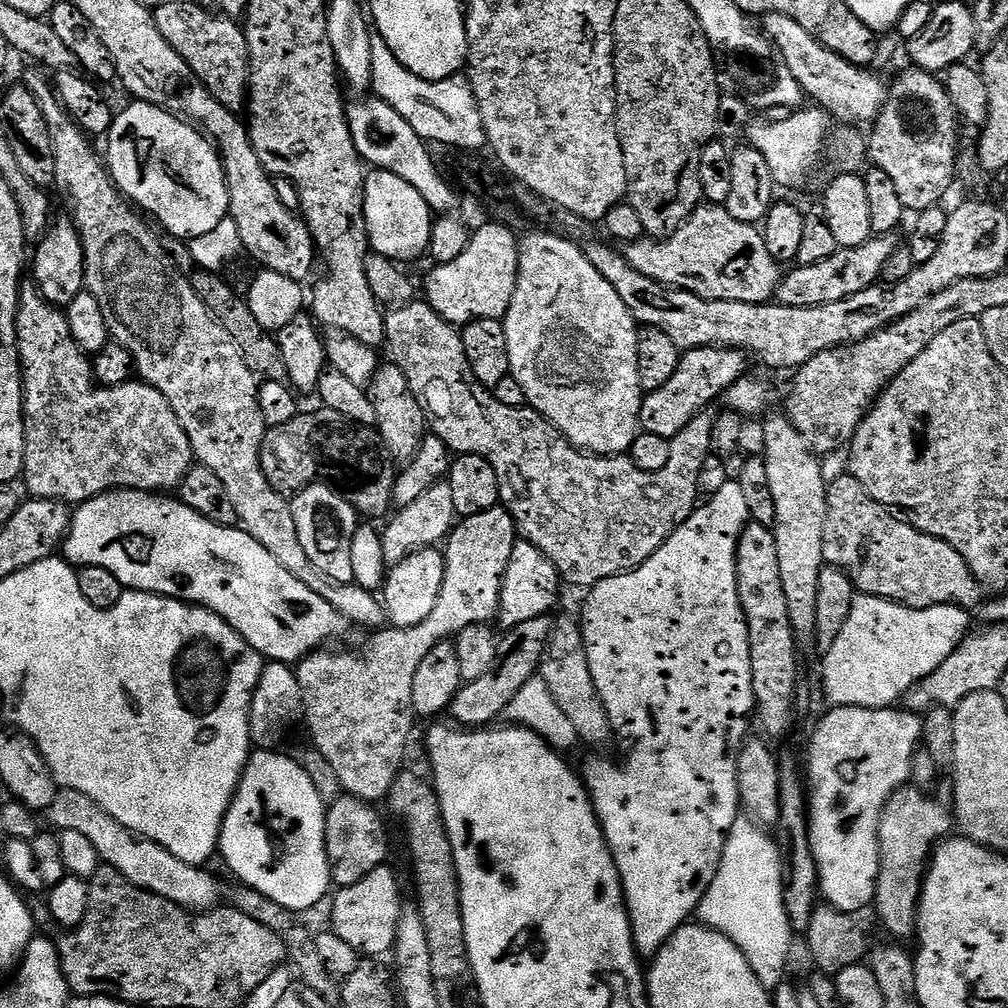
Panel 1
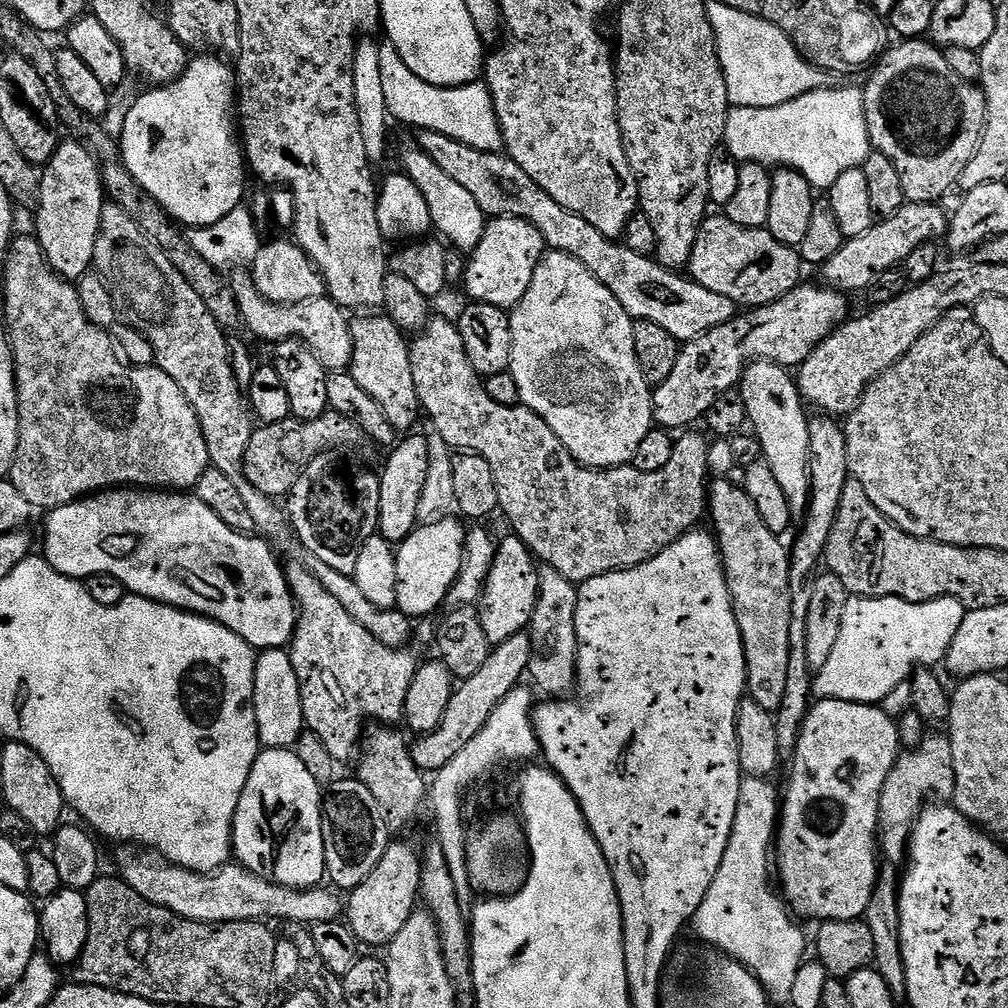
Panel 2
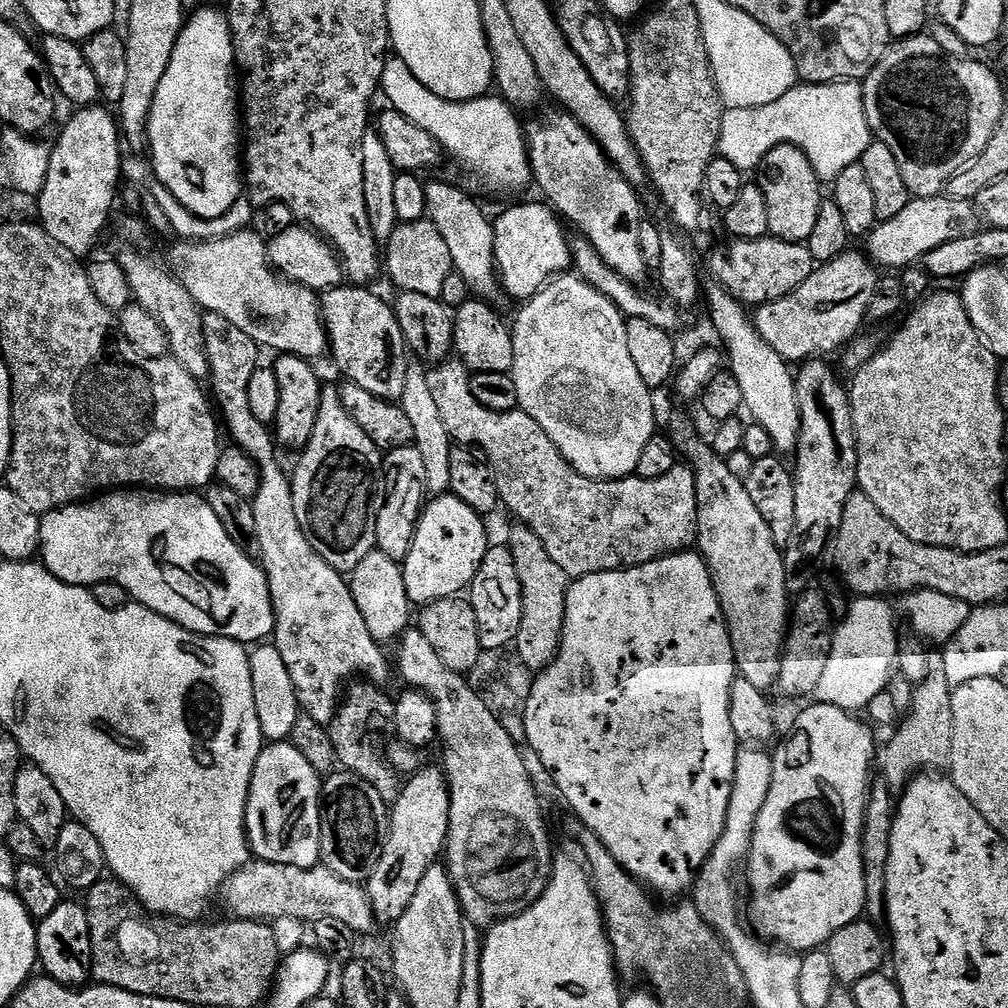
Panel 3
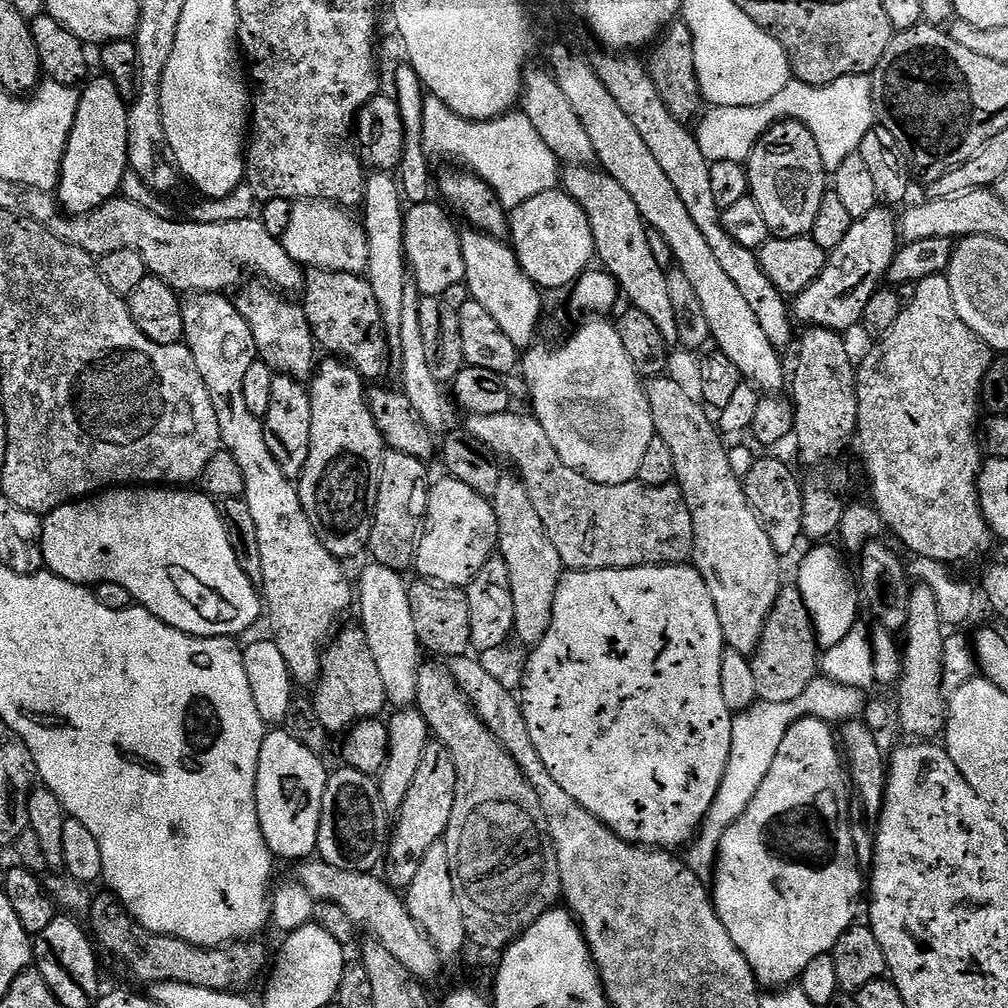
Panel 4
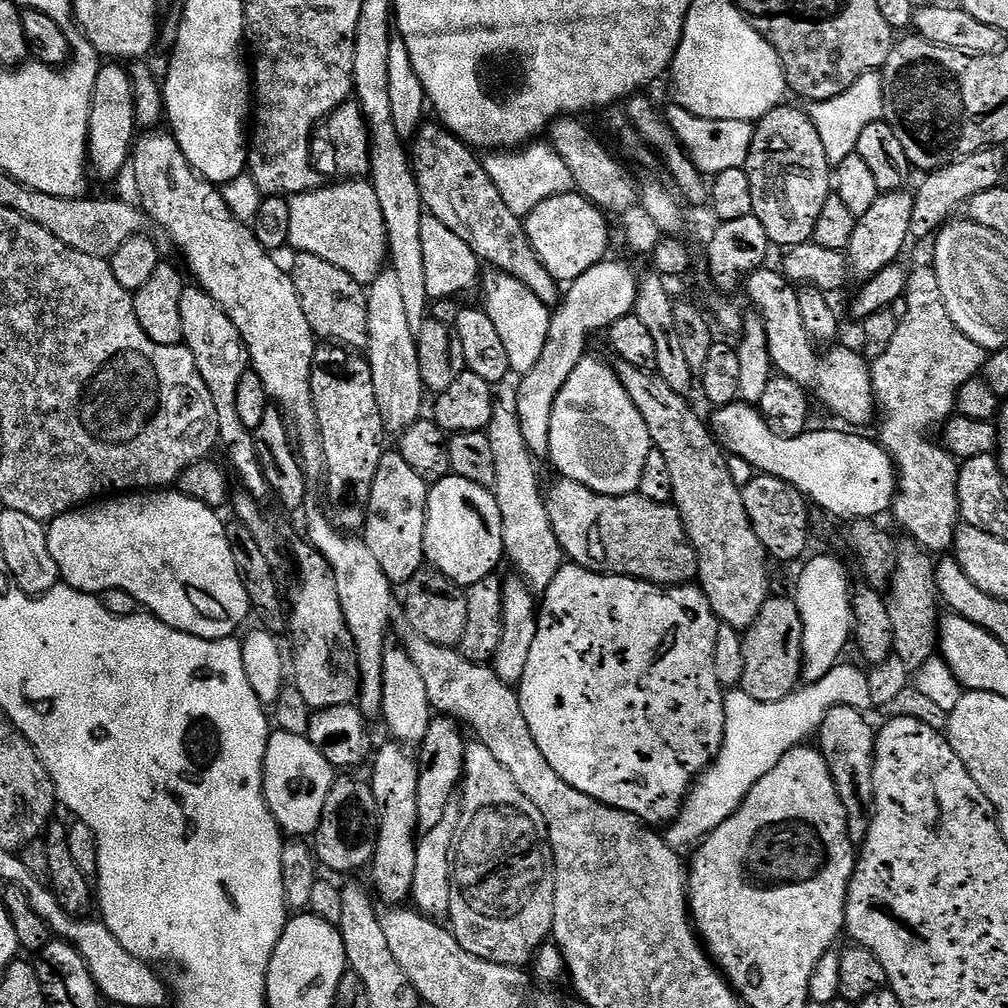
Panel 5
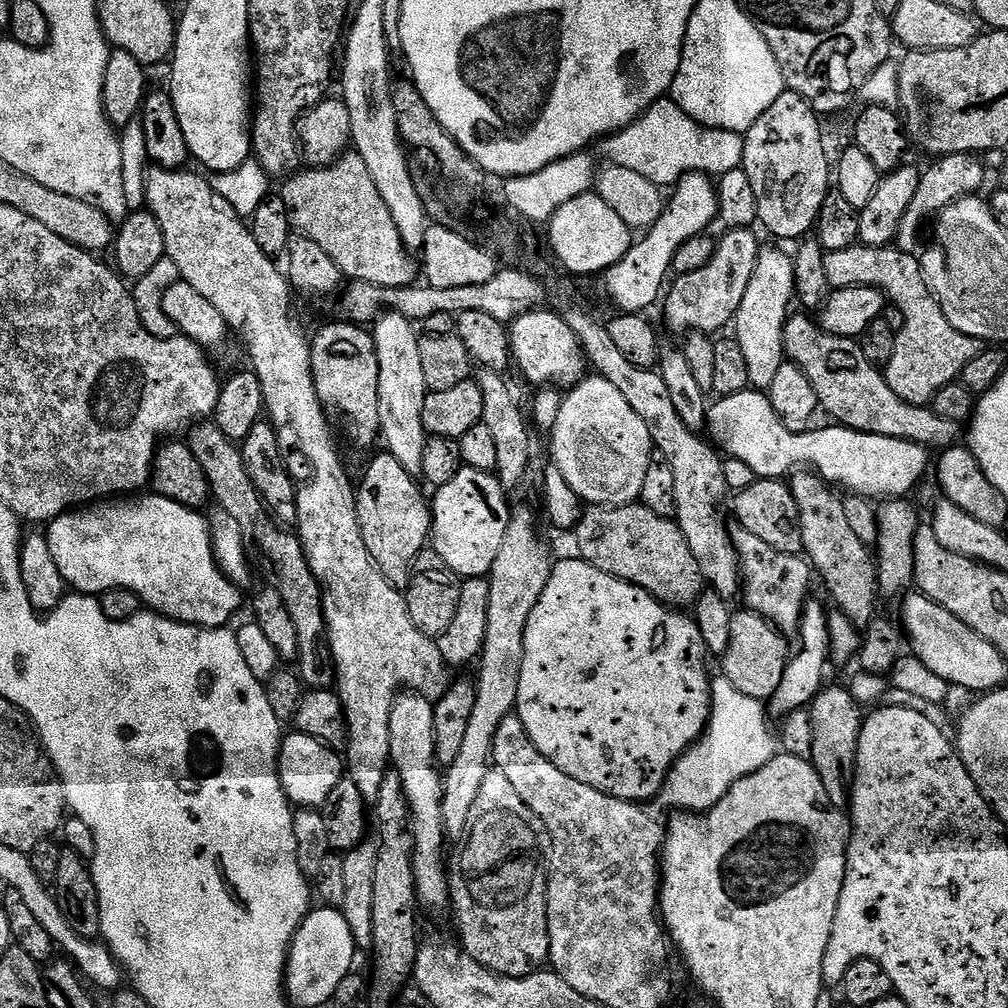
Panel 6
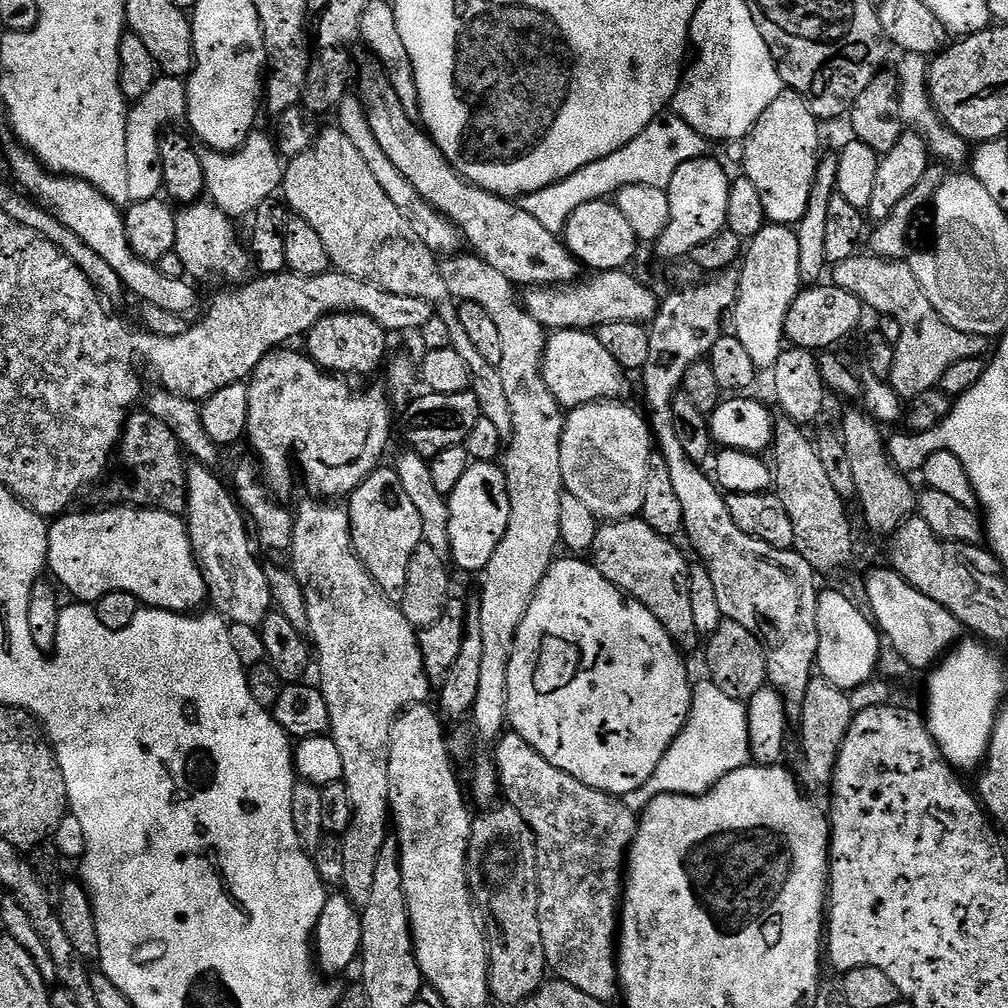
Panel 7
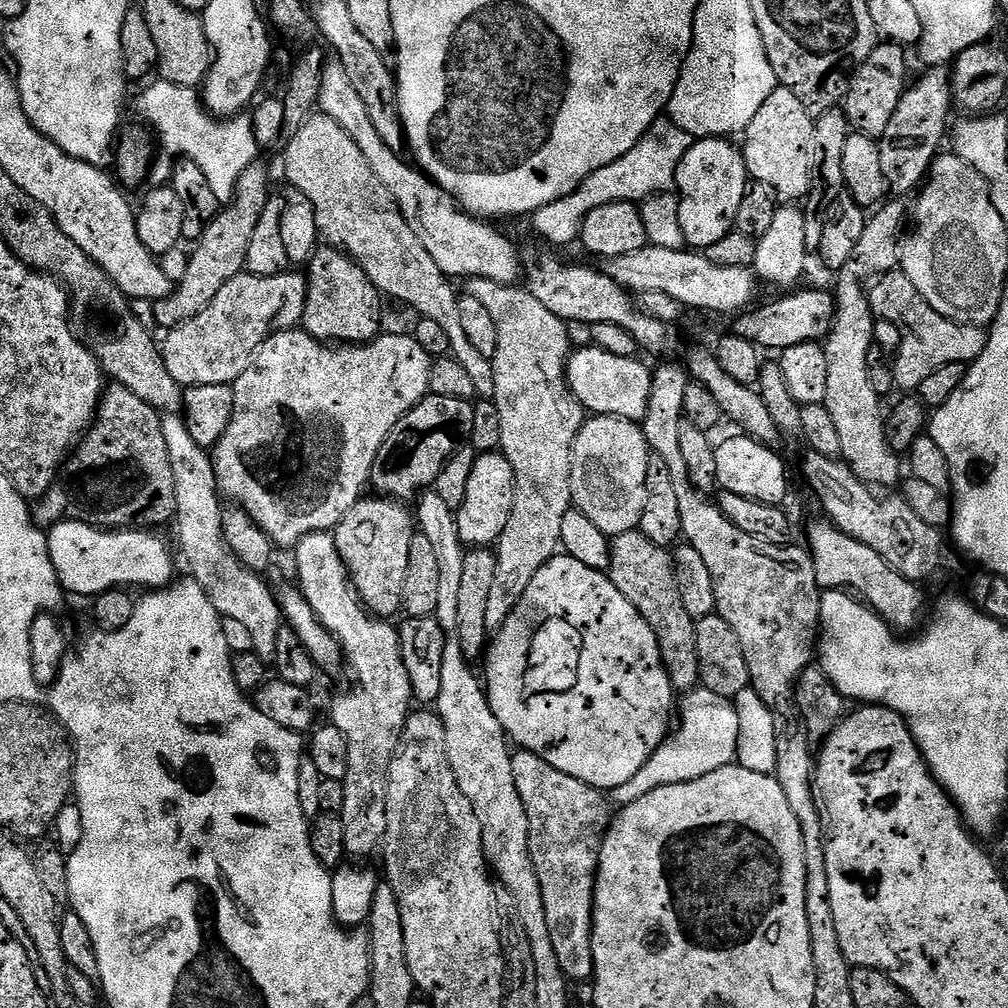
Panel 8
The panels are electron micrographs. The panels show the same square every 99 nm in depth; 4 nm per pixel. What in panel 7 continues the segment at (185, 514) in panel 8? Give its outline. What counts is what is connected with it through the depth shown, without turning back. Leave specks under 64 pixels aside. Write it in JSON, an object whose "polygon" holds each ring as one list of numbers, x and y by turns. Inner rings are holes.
{"polygon":[[192,462,187,465,188,537,208,587,208,600,216,603,215,611,233,624,259,629,274,608,268,572,252,553,254,540,248,537,249,525,233,489,212,472,215,471,206,464]]}

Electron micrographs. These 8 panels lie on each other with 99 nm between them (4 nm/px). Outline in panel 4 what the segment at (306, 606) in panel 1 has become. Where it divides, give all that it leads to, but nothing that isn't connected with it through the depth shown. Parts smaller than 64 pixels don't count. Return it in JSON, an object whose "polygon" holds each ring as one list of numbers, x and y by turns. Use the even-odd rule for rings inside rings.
{"polygon":[[120,486,120,487,117,487,117,488,116,488,116,489,115,489,115,490,105,490,105,491,103,491,103,492,101,492,101,493,99,493,99,494,96,494,96,495,93,495,93,496,92,496,92,497,91,497,91,498,88,498,88,499,84,499,84,498,81,498,81,499,79,499,79,500,77,500,77,501,75,501,75,502,73,502,73,503,71,503,71,504,63,504,63,506,62,506,62,507,61,507,61,508,55,508,55,510,53,510,53,511,52,511,52,512,49,512,49,513,47,513,47,515,45,515,45,516,44,516,44,517,43,517,43,520,42,520,42,523,41,523,41,525,40,525,40,535,39,535,39,537,38,537,38,539,39,539,39,542,40,542,40,555,41,555,41,557,42,557,42,564,43,564,43,567,44,567,44,568,45,568,45,569,47,569,47,571,49,571,49,572,51,572,51,573,52,573,52,575,54,575,54,576,57,576,57,577,58,577,58,578,62,578,62,579,63,579,63,580,65,580,65,581,66,581,66,582,70,582,70,583,71,583,71,584,83,584,83,585,85,585,85,586,95,586,95,585,98,585,98,584,101,584,101,583,102,583,102,582,114,582,114,583,115,583,115,584,117,584,117,585,118,585,118,586,122,586,122,587,123,587,123,588,125,588,125,589,126,589,126,590,127,590,127,592,128,592,128,593,130,593,130,595,131,595,131,596,132,596,132,599,133,599,133,601,135,601,135,603,136,603,136,604,137,604,137,605,139,605,139,607,142,607,142,608,144,608,144,609,145,609,145,610,147,610,147,611,148,611,148,612,149,612,149,613,150,613,150,614,154,614,154,615,155,615,155,616,156,616,156,617,158,617,158,618,159,618,159,620,161,620,161,621,162,621,162,622,166,622,166,626,170,626,170,627,171,627,171,628,173,628,173,629,174,629,174,630,178,630,178,631,179,631,179,632,185,632,185,633,186,633,186,634,190,634,190,635,191,635,191,636,223,636,223,637,225,637,225,638,236,638,236,635,238,635,238,634,239,634,239,632,244,632,244,631,246,631,246,630,247,630,247,628,252,628,252,627,254,627,254,626,255,626,255,624,256,624,256,623,258,623,258,622,259,622,259,620,260,620,260,623,261,623,261,620,262,620,262,596,261,596,261,593,260,593,260,592,259,592,259,591,258,591,258,588,257,588,257,585,256,585,256,588,255,588,255,586,254,586,254,585,252,585,252,584,251,584,251,582,250,582,250,581,248,581,248,576,247,576,247,574,246,574,246,573,244,573,244,572,247,572,247,571,246,571,246,568,245,568,245,565,243,565,243,564,241,564,241,562,240,562,240,560,239,560,239,559,238,559,238,557,237,557,237,556,236,556,236,555,235,555,235,554,234,554,234,550,233,550,233,549,232,549,232,547,231,547,231,546,230,546,230,542,229,542,229,541,228,541,228,539,227,539,227,538,226,538,226,530,225,530,225,529,224,529,224,522,223,522,223,519,222,519,222,517,221,517,221,515,220,515,220,510,219,510,219,507,217,507,217,505,216,505,216,504,215,504,215,503,214,503,214,500,213,500,213,497,210,497,210,496,205,496,205,495,204,495,204,493,203,493,203,491,200,491,200,490,195,490,195,491,196,491,196,492,188,492,188,491,192,491,192,490,177,490,177,489,176,489,176,488,175,488,175,487,172,487,172,486],[212,504,213,504,213,505,212,505],[216,604,221,604,221,608,220,608,220,617,218,617,218,618,217,618,217,620,216,620],[215,620,216,620,216,624,215,624]]}

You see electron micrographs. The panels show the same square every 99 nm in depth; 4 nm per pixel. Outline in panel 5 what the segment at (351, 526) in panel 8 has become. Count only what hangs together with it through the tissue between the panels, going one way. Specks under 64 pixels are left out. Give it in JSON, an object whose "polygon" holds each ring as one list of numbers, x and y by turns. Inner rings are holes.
{"polygon":[[385,451,384,457,378,462,378,474,374,474,374,486,370,490,368,517,364,519,362,539,364,545,374,554,378,566,382,566,382,574,394,586,403,586,410,578,425,567,424,535,426,534,426,509,428,508,429,481,418,478,414,470,402,458,399,451]]}

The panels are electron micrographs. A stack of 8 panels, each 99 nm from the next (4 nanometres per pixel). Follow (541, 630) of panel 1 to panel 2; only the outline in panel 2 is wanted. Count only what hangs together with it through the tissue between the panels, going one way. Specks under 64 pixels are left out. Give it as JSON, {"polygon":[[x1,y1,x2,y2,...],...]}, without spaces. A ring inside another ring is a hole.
{"polygon":[[527,631,514,634,514,638,506,638,506,642,495,645,489,651,485,664,478,669,475,674,470,674,470,678,459,681,455,685,452,693,450,706,446,706,446,714,442,714,442,722,433,732,423,733,419,738,411,741,412,757,414,766,425,774,435,774,450,762,450,758,455,758,465,746,470,743,470,738,486,726,486,718,494,714,498,702,510,694,525,679,530,654,532,653,532,643]]}

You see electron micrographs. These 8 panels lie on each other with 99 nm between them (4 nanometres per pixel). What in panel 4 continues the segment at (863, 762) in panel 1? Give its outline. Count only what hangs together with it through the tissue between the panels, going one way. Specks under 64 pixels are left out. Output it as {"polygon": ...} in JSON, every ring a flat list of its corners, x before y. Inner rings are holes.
{"polygon":[[808,716,804,720,799,720,798,722,794,722,790,726,790,730,786,730,786,734,782,740,782,746,778,746,778,754,774,758,774,766,770,766,770,774,766,774,766,778,762,782,762,786,758,786,758,790,754,794,754,798,751,800,747,806,742,809,742,811,733,819,732,824,729,826,727,831,724,832,723,840,719,841,718,844,718,851,714,857,714,865,716,864,716,873,713,874,712,880,714,882,714,886,712,885,710,890,710,899,712,902,712,906,715,909,716,917,720,920,720,925,724,927,726,930,726,934,730,938,730,942,734,942,734,946,741,952,744,957,746,958,746,962,748,963,748,969,751,970,752,975,756,977,757,985,761,989,764,990,783,990,793,982,799,981,801,975,809,969,813,967,812,964,815,962,819,956,827,957,833,946,838,942,838,938,842,938,842,934,846,929,853,927,854,921,852,920,856,916,856,903,860,900,860,891,865,891,866,888,866,880,860,877,860,871,862,871,862,865,856,859,856,852,855,852,855,838,852,832,852,825,850,823,850,815,849,815,849,805,850,805,850,776,849,773,846,771,846,764,845,761,842,759,842,752,841,749,838,747,838,736,837,733,834,731,833,725,826,723,825,720,815,720,813,716]]}

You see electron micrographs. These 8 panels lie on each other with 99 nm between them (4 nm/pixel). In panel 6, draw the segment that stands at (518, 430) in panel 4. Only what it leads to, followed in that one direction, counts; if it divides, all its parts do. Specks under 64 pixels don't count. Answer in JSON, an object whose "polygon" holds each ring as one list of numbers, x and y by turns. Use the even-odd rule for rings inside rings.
{"polygon":[[623,504,620,508,589,507,574,529,575,536,576,544,580,547,579,555,587,564,593,564,598,570,614,578,646,590,661,604,667,604,670,608,691,609,700,593,705,591,704,575,698,570,694,554,690,554,690,542,686,542,686,534,682,534,675,519,654,514,654,510,650,510,645,504]]}

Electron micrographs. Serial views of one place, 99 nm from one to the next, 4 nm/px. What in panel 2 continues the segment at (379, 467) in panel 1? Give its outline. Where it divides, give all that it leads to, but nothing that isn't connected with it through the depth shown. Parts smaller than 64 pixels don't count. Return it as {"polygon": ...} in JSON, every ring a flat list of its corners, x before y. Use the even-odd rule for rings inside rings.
{"polygon":[[331,410,313,420,289,418,265,424,253,431,250,446,246,446,244,477,248,479,250,486,254,486,254,490,273,498,284,498,291,493,306,466,310,466,310,462,314,462,314,458,320,453,341,450,347,444,365,443,365,440,365,434,357,424]]}

